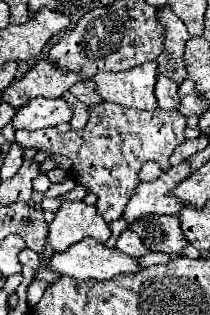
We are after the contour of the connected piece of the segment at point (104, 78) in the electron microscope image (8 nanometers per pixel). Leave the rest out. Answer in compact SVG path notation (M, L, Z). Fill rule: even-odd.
M142 63L130 71L120 73L96 73L92 77L98 83L98 95L104 101L116 103L126 109L156 109L154 83L156 63Z

